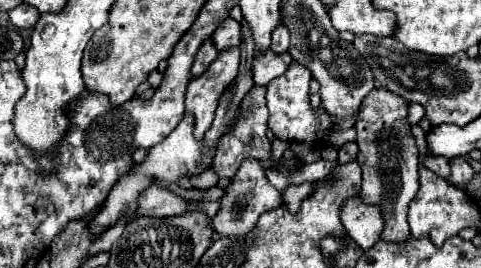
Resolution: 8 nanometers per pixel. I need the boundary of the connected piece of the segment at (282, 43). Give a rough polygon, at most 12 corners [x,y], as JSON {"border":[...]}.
{"border":[[279,25],[271,37],[271,51],[285,53],[289,49],[289,33]]}

